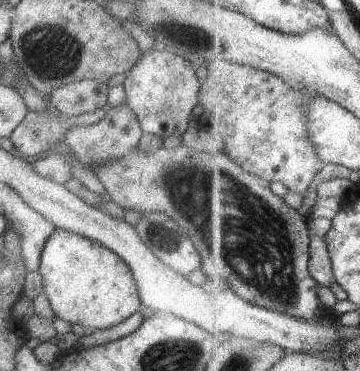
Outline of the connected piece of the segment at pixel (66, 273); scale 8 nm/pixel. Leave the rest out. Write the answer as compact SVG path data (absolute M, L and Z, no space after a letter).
M55 228L43 244L38 264L42 287L54 318L92 331L119 324L141 310L131 270L115 252L99 242Z

